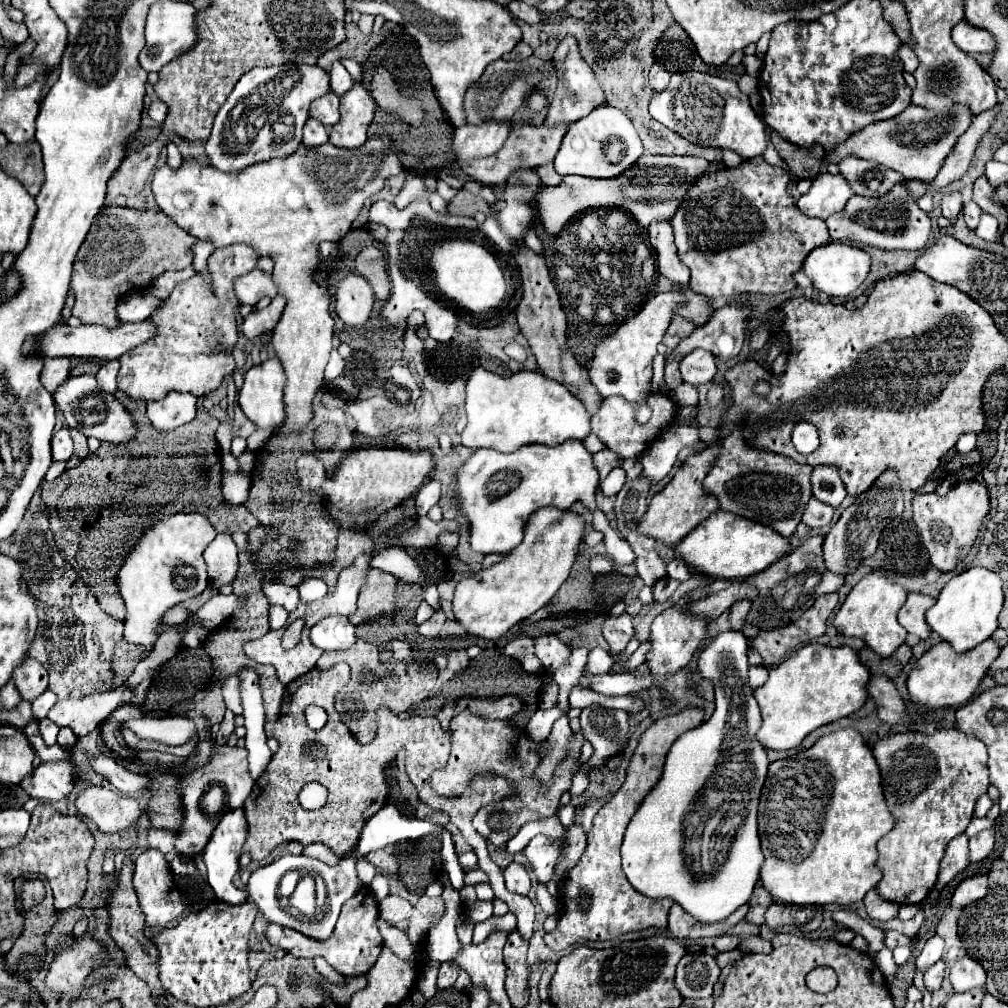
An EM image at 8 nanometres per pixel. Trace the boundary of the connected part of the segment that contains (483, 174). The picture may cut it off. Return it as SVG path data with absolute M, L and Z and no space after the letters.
M559 123L555 127L525 125L525 127L519 127L519 129L513 129L509 139L505 141L503 149L497 155L491 155L491 157L485 157L485 159L475 159L475 161L467 163L467 167L463 167L463 171L471 179L475 179L483 185L503 185L515 169L519 169L519 167L541 167L543 163L553 159L559 151L559 145L561 145L561 139L563 139L565 133L567 133L565 123Z

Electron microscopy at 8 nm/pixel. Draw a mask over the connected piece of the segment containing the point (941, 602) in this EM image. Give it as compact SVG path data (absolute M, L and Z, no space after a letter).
M971 567L955 575L941 591L937 603L927 611L929 627L941 635L943 641L951 643L957 653L987 641L999 627L997 617L1003 609L1003 581L997 573L985 567Z

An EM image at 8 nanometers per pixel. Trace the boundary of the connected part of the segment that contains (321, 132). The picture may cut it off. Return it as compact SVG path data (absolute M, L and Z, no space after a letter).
M309 119L305 129L303 129L303 141L301 143L307 147L319 147L327 141L329 141L329 133L327 133L325 125L319 123L317 119Z

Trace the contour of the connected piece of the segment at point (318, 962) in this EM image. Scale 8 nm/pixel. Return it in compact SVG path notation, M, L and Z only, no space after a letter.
M318 956L313 958L313 964L316 970L325 978L329 979L329 981L340 985L345 983L345 977L336 972L323 957Z

